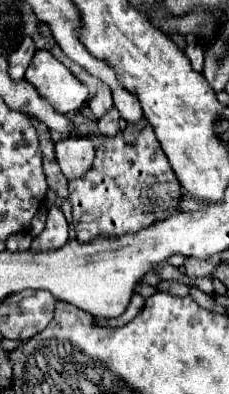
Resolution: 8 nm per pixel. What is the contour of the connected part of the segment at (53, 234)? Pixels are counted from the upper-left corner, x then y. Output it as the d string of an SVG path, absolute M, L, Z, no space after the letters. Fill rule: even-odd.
M51 206L45 230L31 242L31 252L51 252L69 240L69 226L59 206Z

